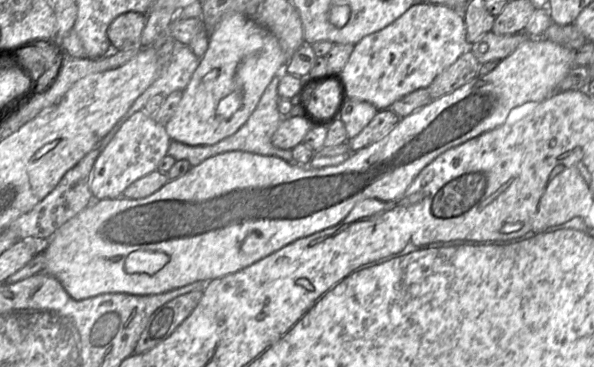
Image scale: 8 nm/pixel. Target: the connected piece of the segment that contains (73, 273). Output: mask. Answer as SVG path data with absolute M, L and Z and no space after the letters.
M543 37L528 38L517 49L501 60L497 66L486 75L479 75L453 92L432 100L424 107L410 115L402 117L395 128L381 140L356 152L341 164L313 169L308 165L296 165L286 162L276 156L263 156L244 151L230 151L204 160L192 167L183 176L169 180L161 189L142 199L128 199L124 196L114 199L102 199L93 207L86 207L76 216L64 223L46 243L41 243L45 256L46 272L55 277L63 286L68 295L75 300L82 300L106 293L127 293L133 295L152 295L163 293L197 280L215 280L223 276L242 270L268 255L280 250L284 246L314 233L339 224L360 201L375 198L390 201L404 194L418 174L436 157L446 150L458 146L478 135L502 126L510 111L526 102L541 102L557 91L559 83L574 67L575 52L567 47L549 41Z

